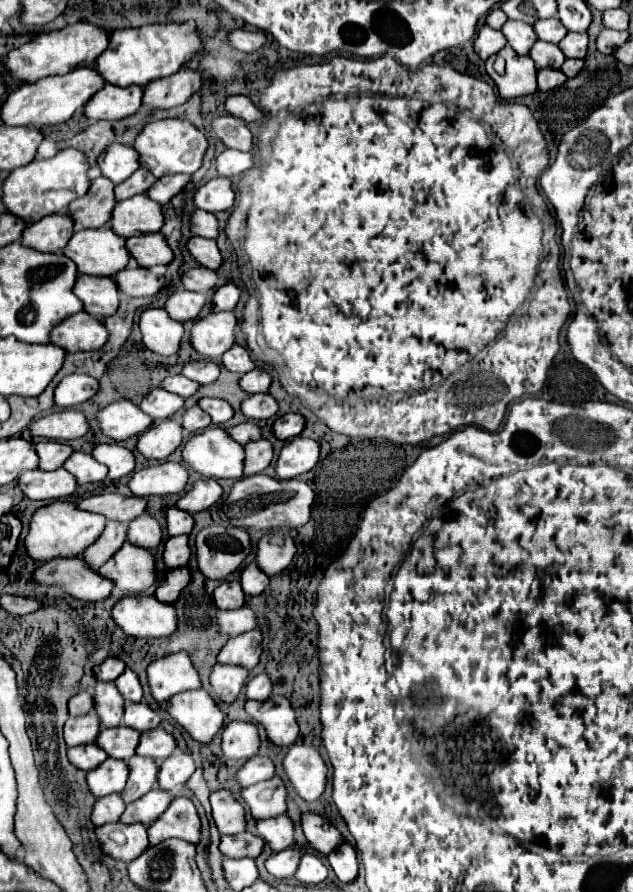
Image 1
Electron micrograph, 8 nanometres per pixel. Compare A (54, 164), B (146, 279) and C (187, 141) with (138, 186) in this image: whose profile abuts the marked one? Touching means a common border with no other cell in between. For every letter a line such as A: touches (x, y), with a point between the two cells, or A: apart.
A: apart
B: apart
C: touches (149, 172)

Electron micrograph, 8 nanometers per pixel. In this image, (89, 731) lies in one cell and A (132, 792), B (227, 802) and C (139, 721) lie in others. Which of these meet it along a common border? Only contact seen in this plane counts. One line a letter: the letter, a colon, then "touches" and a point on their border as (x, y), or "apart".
A: apart
B: apart
C: apart

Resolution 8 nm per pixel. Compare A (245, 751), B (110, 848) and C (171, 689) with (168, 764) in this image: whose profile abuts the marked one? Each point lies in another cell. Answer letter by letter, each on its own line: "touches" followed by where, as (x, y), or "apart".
A: apart
B: apart
C: apart

